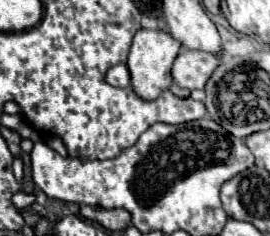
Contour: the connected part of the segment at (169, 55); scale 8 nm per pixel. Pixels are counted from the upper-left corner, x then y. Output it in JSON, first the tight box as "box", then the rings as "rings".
{"box":[127,29,181,101],"rings":[[[147,29],[137,31],[131,45],[129,59],[127,59],[127,67],[131,73],[131,87],[141,99],[147,99],[147,101],[157,99],[161,91],[171,87],[173,83],[171,67],[173,67],[175,57],[179,55],[179,49],[181,49],[181,43],[175,41],[167,31],[147,31]]]}

